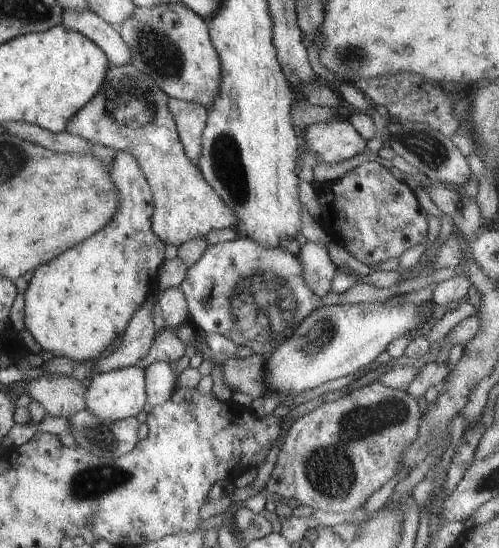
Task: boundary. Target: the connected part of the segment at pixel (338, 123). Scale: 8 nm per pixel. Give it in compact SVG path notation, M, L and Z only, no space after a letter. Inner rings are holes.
M348 118L342 120L332 120L328 122L312 122L304 130L304 144L302 149L311 148L318 155L318 160L326 163L338 163L348 160L363 152L366 148L367 140L360 136L360 132L352 125Z

